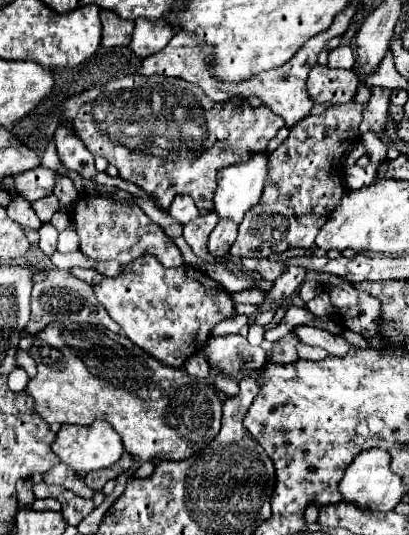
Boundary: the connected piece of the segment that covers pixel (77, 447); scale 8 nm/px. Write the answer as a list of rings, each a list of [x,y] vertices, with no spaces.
[[[95,421],[93,425],[65,423],[65,425],[61,425],[61,429],[57,433],[57,439],[53,443],[53,453],[77,473],[91,473],[91,471],[109,469],[111,465],[115,465],[121,459],[123,451],[125,449],[121,445],[121,439],[113,431],[113,427],[105,421]]]

